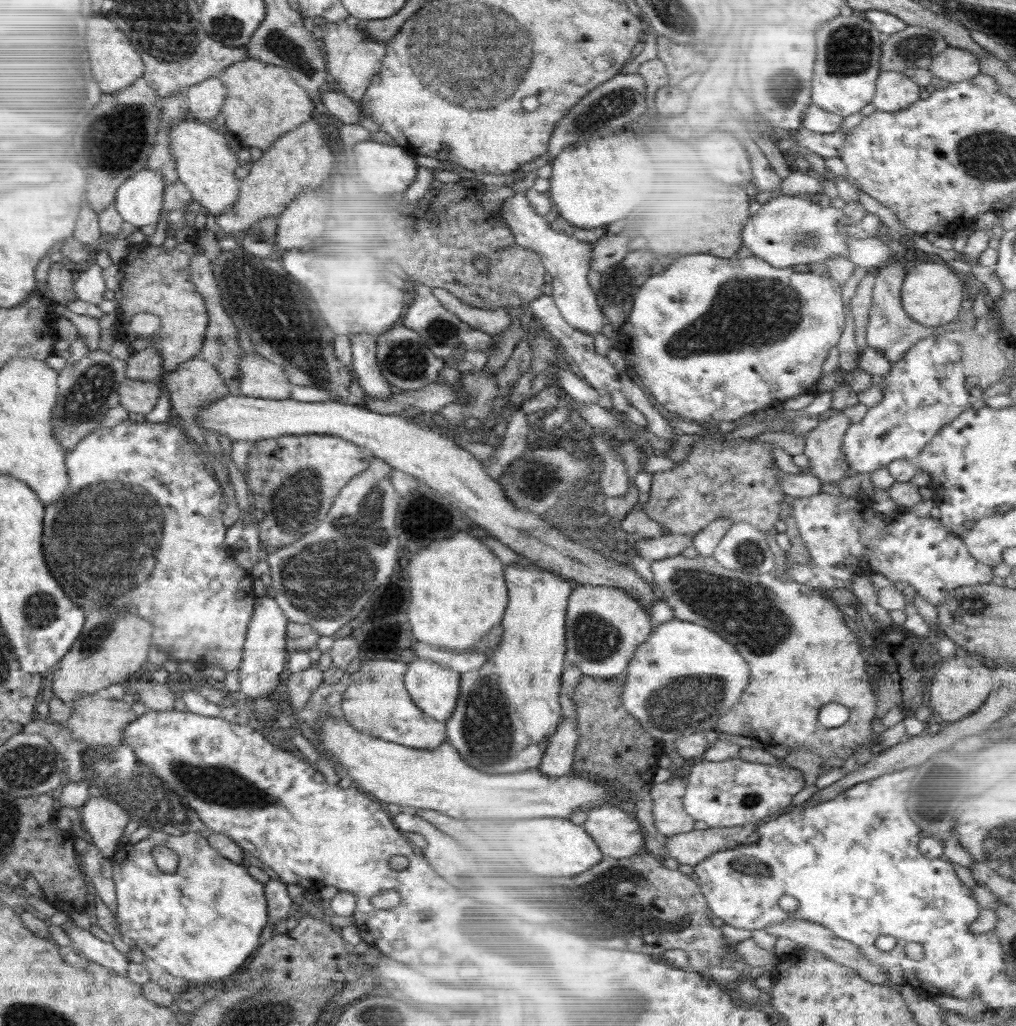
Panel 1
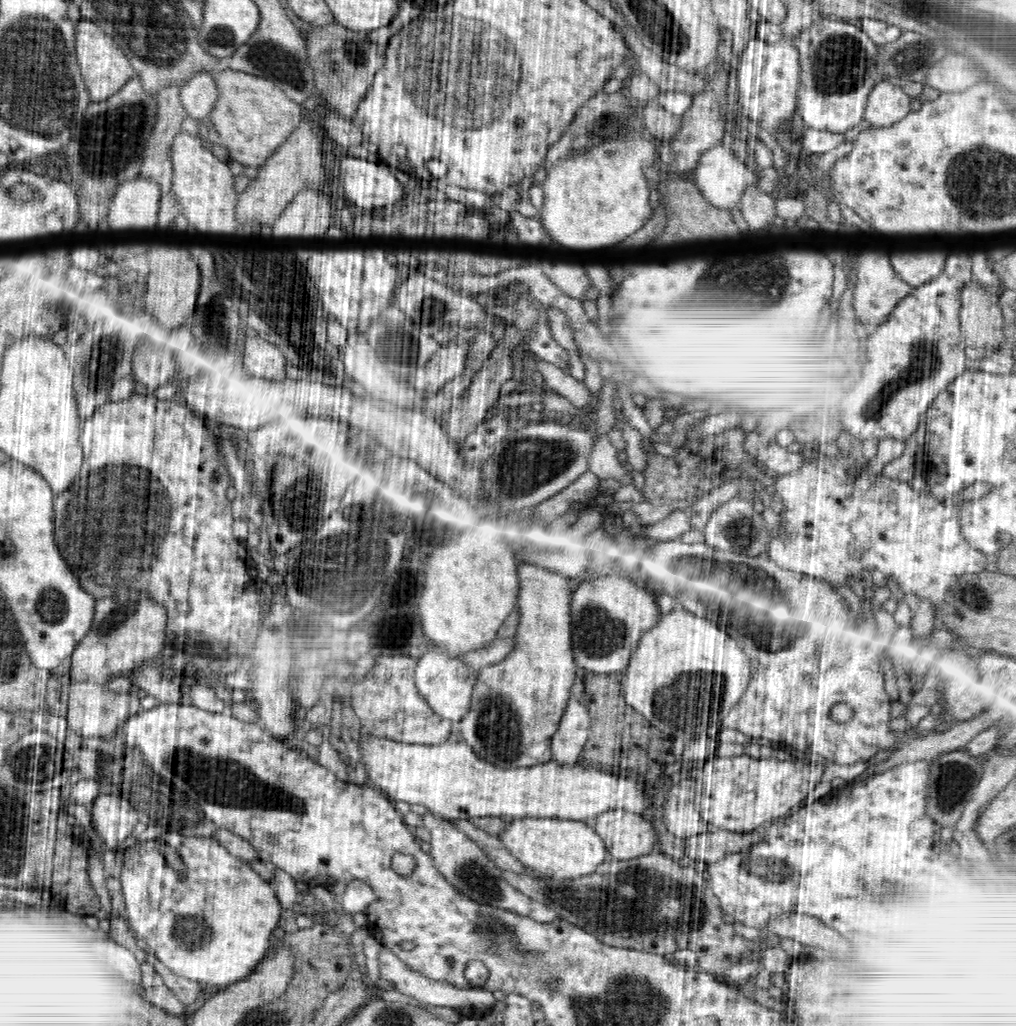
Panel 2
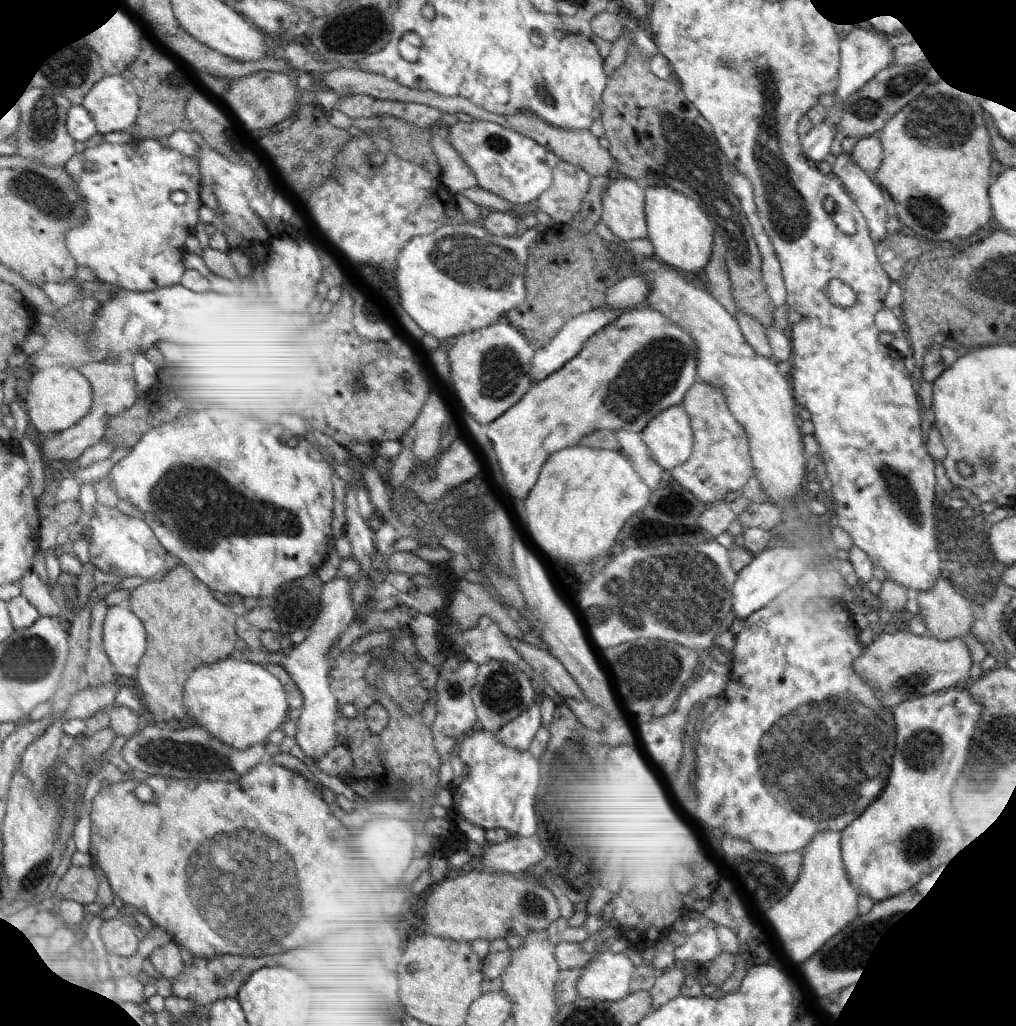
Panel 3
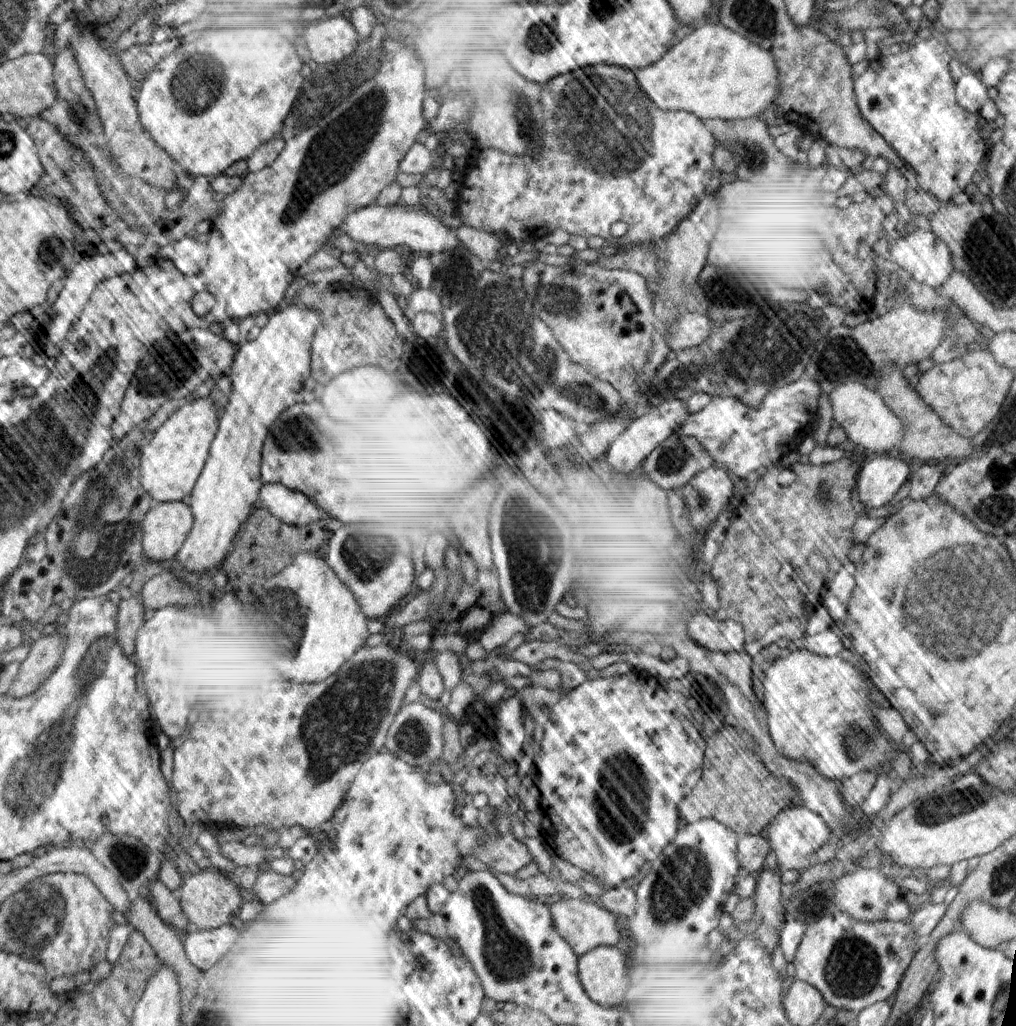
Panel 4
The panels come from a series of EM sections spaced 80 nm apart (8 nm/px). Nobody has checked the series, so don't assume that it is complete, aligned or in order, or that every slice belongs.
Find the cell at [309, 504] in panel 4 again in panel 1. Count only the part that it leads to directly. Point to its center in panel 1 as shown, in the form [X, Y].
[558, 761]

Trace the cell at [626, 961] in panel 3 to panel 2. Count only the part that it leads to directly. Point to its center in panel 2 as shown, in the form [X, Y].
[134, 218]

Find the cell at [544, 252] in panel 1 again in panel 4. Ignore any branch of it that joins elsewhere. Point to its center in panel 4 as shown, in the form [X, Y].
[703, 629]

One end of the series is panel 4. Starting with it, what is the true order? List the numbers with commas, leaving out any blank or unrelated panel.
4, 2, 1, 3

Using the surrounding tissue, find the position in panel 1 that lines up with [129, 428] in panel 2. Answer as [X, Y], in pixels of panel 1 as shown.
[120, 447]

